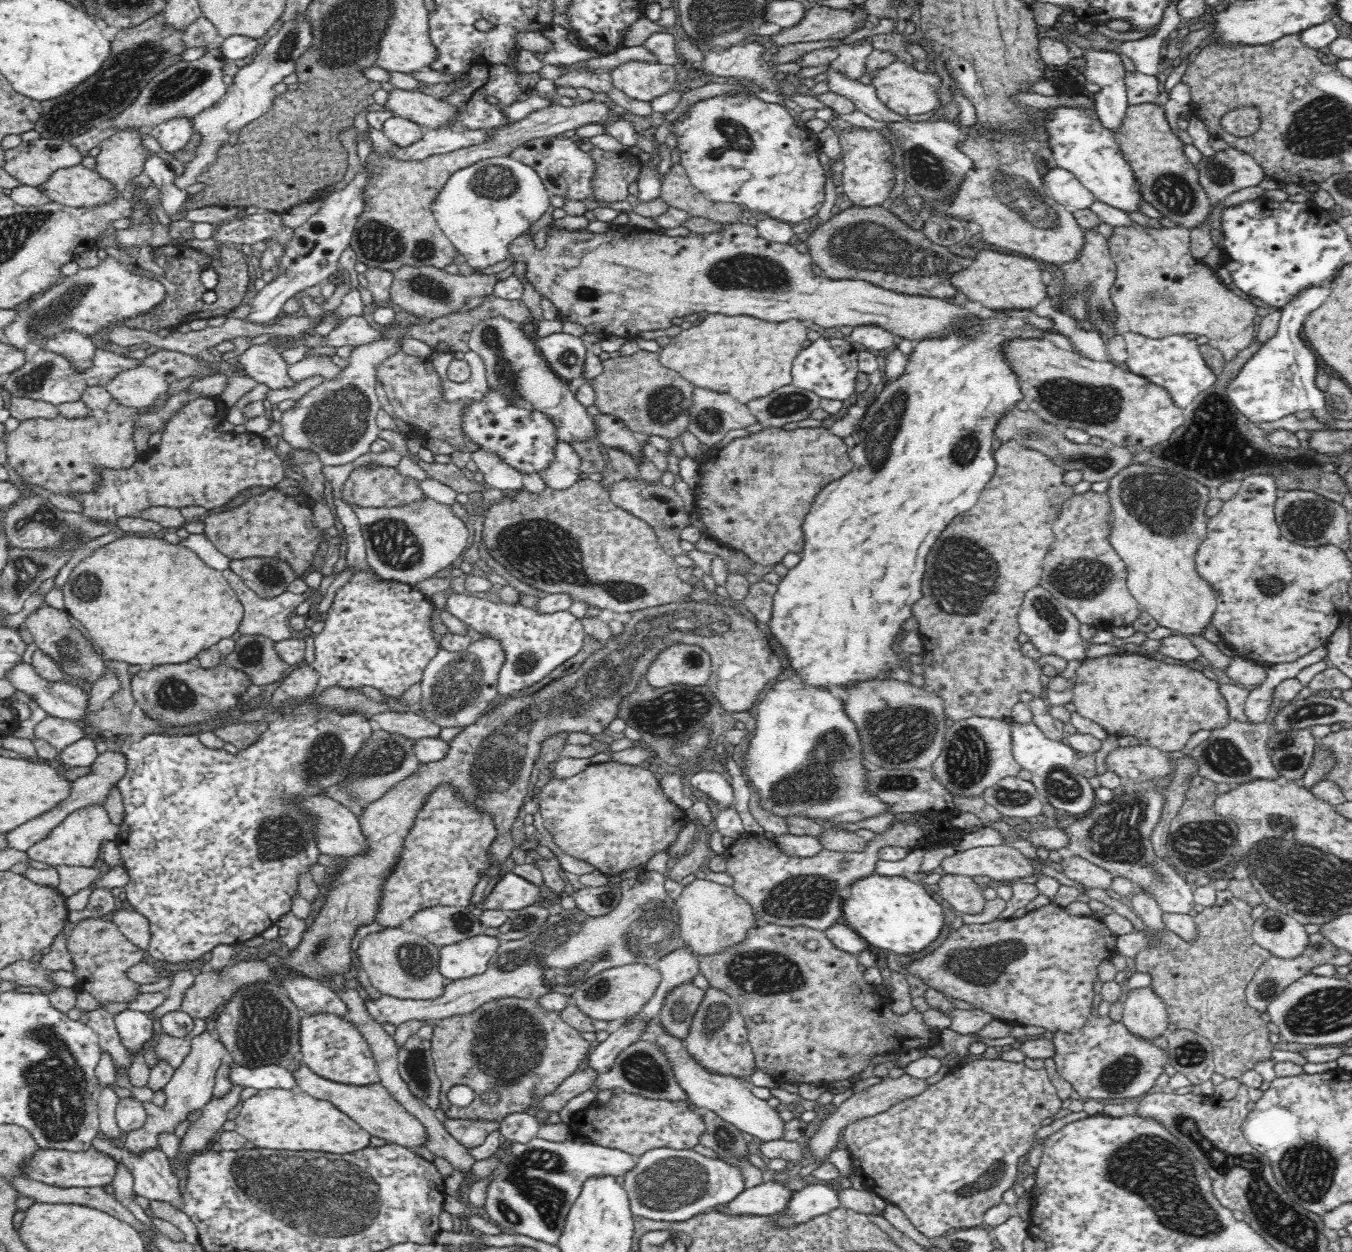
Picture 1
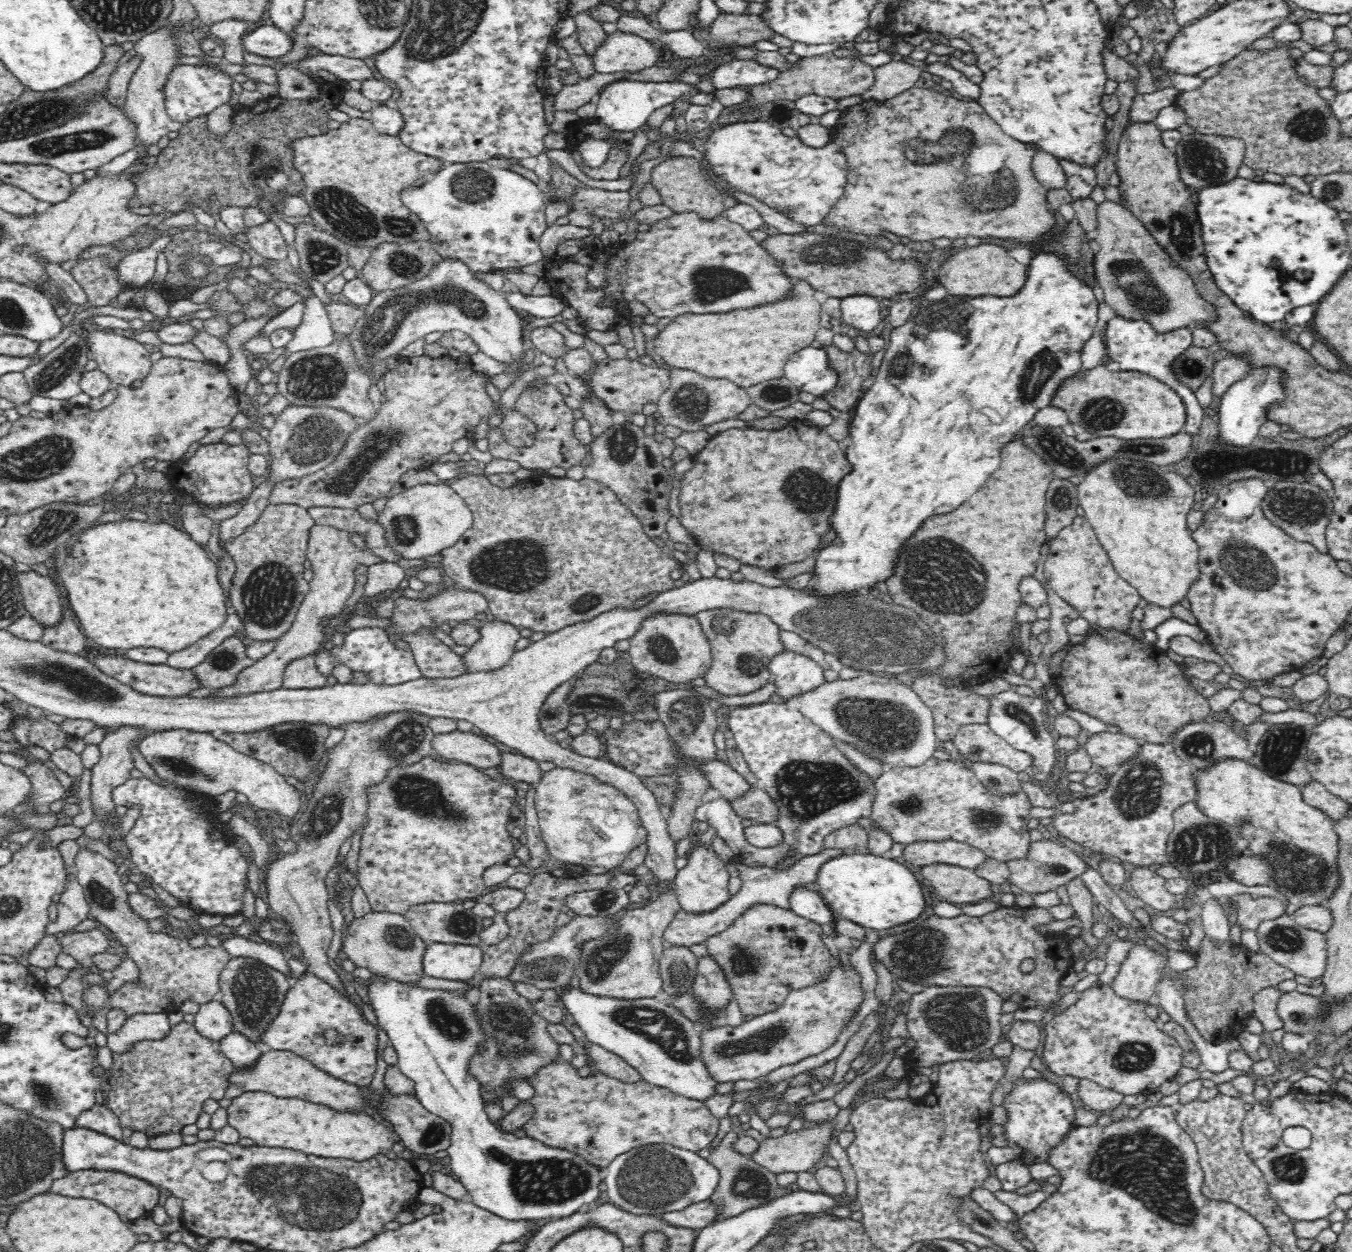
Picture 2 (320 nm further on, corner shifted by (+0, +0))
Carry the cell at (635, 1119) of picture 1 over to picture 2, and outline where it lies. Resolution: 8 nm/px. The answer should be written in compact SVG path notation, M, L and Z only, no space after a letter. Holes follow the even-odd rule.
M554 1060L551 1064L546 1064L543 1068L540 1068L534 1076L528 1076L526 1081L534 1088L535 1093L528 1100L518 1100L519 1103L516 1106L516 1108L518 1108L520 1104L530 1104L535 1109L535 1112L532 1114L530 1120L528 1120L528 1123L521 1128L526 1132L526 1137L532 1137L533 1140L543 1142L544 1145L551 1146L551 1148L568 1149L569 1152L584 1157L584 1159L588 1160L589 1164L594 1165L595 1168L599 1168L601 1171L608 1168L608 1165L618 1156L621 1156L634 1148L646 1145L672 1145L677 1148L682 1148L683 1150L690 1150L691 1152L698 1153L698 1151L710 1147L711 1142L716 1138L719 1130L719 1119L712 1116L710 1110L708 1110L704 1104L701 1104L699 1100L692 1100L691 1098L680 1096L679 1094L672 1092L669 1088L657 1087L644 1080L634 1083L625 1083L621 1080L610 1078L599 1071L597 1073L591 1073L587 1077L582 1077L578 1075L577 1066L572 1061L559 1060L556 1062L556 1060Z

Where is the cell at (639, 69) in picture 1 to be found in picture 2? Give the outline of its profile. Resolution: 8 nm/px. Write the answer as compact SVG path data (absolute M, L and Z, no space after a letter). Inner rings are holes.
M616 30L607 34L591 59L594 70L604 74L635 73L654 66L658 62L658 50L646 37Z

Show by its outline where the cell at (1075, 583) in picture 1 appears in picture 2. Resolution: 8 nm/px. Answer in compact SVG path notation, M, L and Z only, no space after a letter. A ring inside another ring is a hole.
M1076 515L1073 523L1066 525L1048 544L1043 574L1049 587L1078 610L1092 629L1128 631L1132 610L1140 602L1140 593L1116 572L1090 521Z

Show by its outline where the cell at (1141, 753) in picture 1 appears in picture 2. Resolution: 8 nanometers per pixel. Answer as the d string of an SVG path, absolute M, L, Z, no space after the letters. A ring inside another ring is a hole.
M1107 731L1090 734L1083 749L1090 755L1095 765L1102 768L1121 766L1136 754L1140 740L1122 732Z

